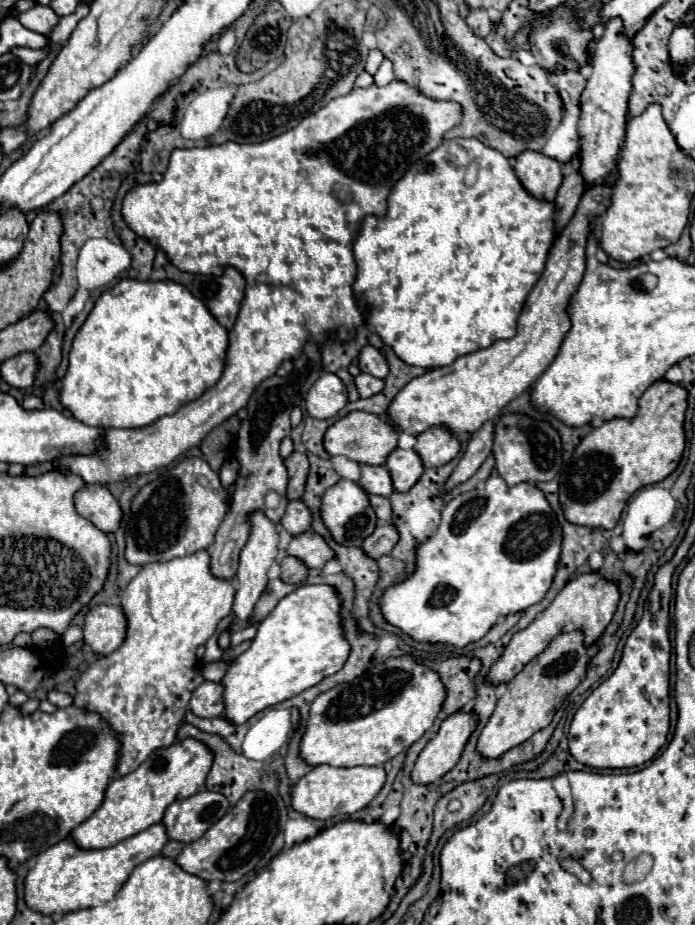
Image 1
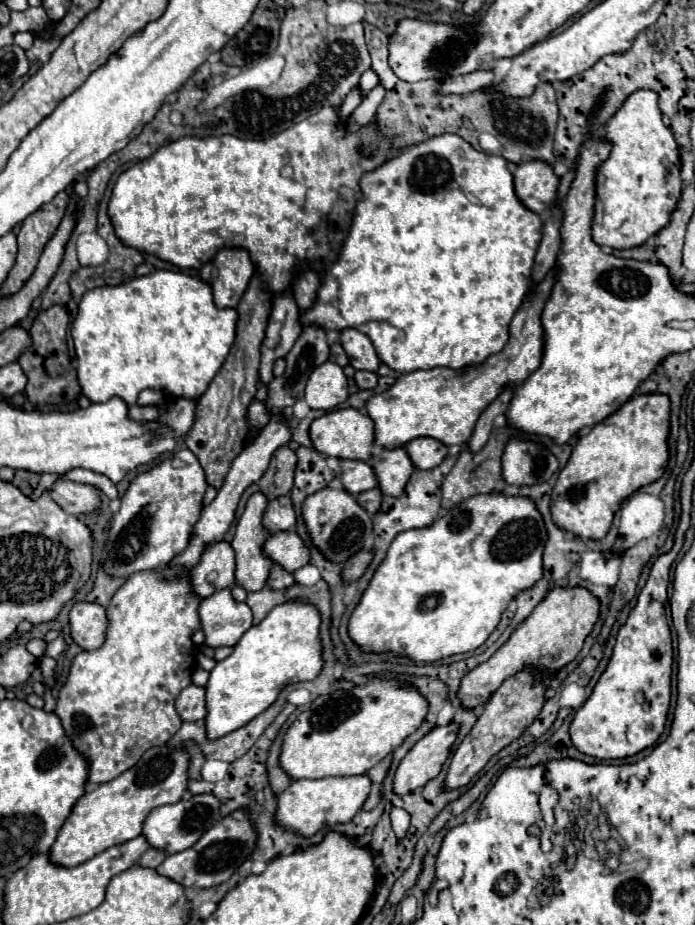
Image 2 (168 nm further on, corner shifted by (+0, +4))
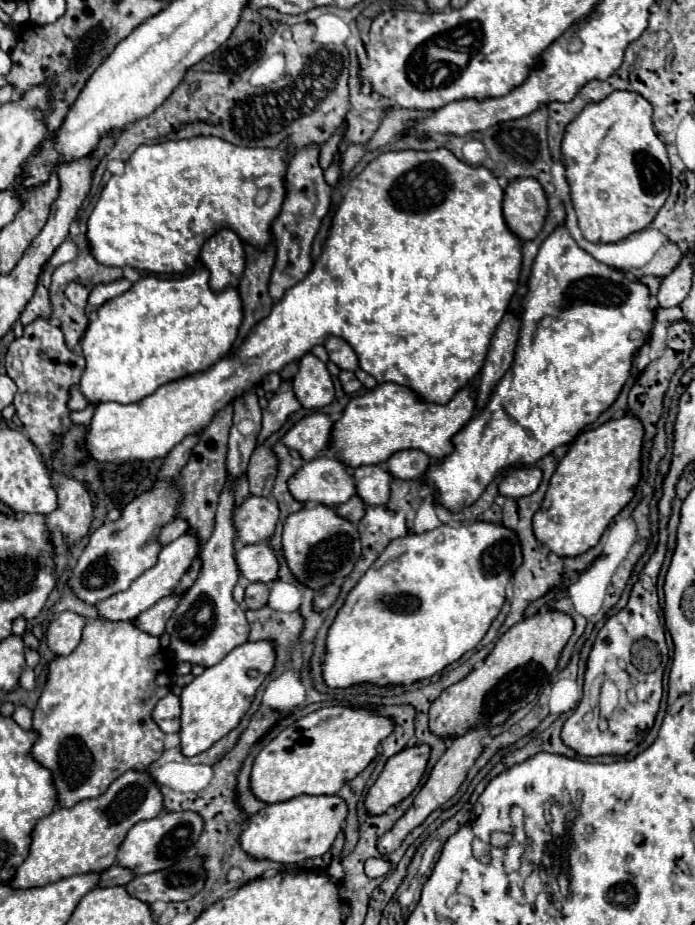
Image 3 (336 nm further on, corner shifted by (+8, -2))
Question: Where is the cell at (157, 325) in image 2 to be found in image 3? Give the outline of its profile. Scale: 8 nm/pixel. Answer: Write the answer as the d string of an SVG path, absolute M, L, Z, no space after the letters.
M200 268L194 274L190 274L186 278L180 278L180 280L162 280L162 278L154 278L154 276L140 278L138 282L132 284L130 290L126 290L124 294L108 300L104 306L100 306L98 308L98 318L88 324L88 328L84 332L84 338L82 338L82 354L86 358L86 372L82 376L80 390L90 402L108 402L108 400L118 402L118 404L138 402L144 396L148 396L148 392L156 392L156 388L160 388L160 384L168 384L172 380L202 372L206 368L210 368L212 364L216 364L222 358L222 354L226 354L232 348L240 324L242 324L242 304L240 304L238 288L224 288L224 292L212 292L212 288L208 286L208 270L206 268Z

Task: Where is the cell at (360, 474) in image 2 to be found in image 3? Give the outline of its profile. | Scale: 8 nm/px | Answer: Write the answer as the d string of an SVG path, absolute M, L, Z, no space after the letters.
M332 456L304 462L296 470L296 476L288 478L288 490L298 502L316 502L328 508L336 508L356 494L352 476Z

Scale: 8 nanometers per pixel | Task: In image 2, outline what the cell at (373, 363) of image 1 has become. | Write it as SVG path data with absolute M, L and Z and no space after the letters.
M346 328L346 330L342 330L340 344L350 358L350 364L356 370L370 370L370 372L378 370L380 358L372 346L372 340L366 334L362 334L360 330L354 330L354 328Z

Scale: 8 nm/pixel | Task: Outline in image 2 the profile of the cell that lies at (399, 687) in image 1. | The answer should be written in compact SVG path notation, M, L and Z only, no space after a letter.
M374 676L364 686L354 686L350 690L336 690L332 694L318 696L308 710L300 712L300 716L294 720L294 724L284 736L280 764L292 780L364 774L384 756L394 752L404 742L404 738L416 732L424 720L424 714L428 714L428 702L420 698L420 690L412 690L412 686L402 684L396 678Z

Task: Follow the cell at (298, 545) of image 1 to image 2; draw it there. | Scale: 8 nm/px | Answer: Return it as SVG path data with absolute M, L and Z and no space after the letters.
M296 530L272 534L264 544L264 552L288 572L296 572L310 562L310 550Z

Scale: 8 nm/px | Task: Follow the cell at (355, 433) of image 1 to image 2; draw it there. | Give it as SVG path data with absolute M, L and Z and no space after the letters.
M340 408L314 420L310 426L310 438L314 448L326 456L336 456L340 460L350 458L350 460L370 462L374 446L374 422L368 414L362 414L356 408Z

